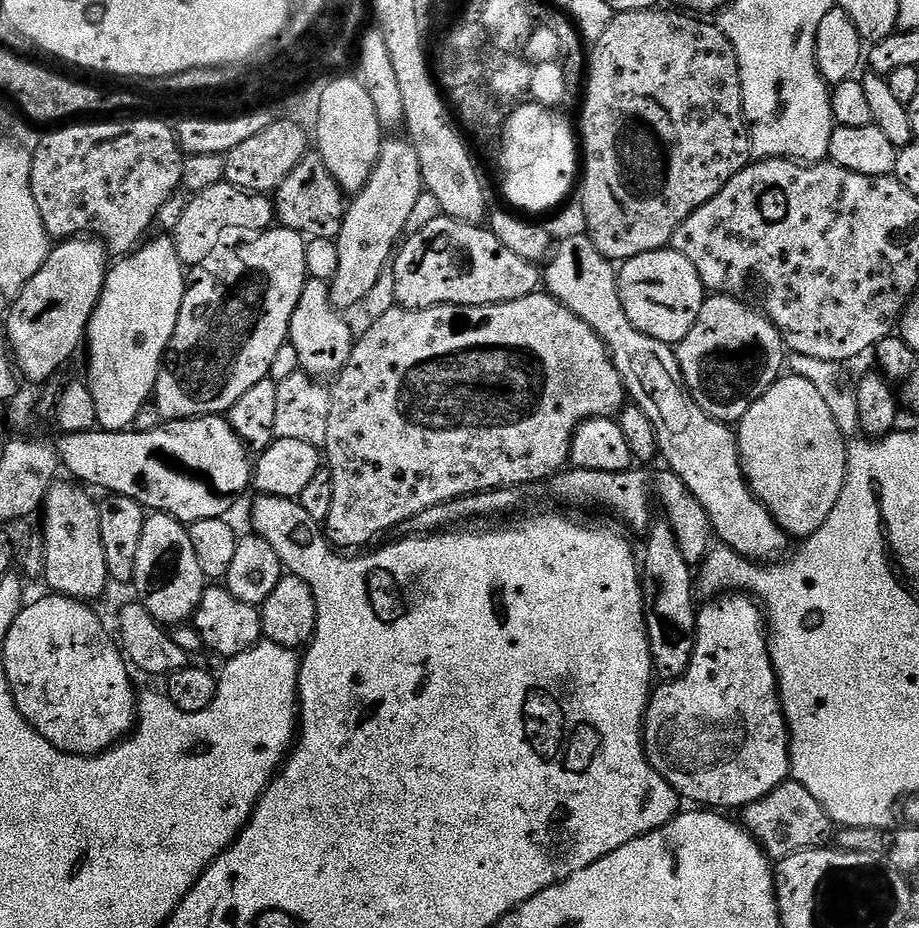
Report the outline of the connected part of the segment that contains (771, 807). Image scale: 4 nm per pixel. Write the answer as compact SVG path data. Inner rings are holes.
M791 778L770 790L770 794L758 798L758 802L747 804L742 809L742 816L742 827L758 841L772 862L790 858L790 854L821 847L827 841L824 839L827 838L828 831L830 836L834 828L822 802L818 802L818 798L814 798L806 786Z

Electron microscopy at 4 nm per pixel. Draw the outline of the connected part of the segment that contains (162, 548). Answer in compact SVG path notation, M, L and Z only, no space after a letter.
M153 512L142 526L142 543L138 545L134 589L139 603L158 623L165 626L187 625L195 617L198 602L206 587L206 577L194 554L188 528L164 512Z

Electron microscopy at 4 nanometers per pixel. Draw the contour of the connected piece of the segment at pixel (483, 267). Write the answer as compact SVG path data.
M443 214L437 217L425 228L418 229L412 237L409 235L395 253L390 271L394 274L394 290L399 307L505 304L526 298L541 287L541 269L533 261L518 258L514 250L502 246L502 242L498 242L487 227L465 224L462 220L454 220Z

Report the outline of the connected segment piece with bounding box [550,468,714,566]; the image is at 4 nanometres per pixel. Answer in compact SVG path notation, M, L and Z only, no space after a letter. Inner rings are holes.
M572 468L571 470L561 470L551 477L552 492L564 504L569 504L572 508L605 508L608 512L613 512L615 519L629 533L647 533L654 523L652 516L652 496L660 499L660 504L665 508L666 518L674 530L674 538L678 538L678 550L682 550L682 558L693 566L703 564L709 552L714 547L714 533L712 523L702 510L702 502L694 498L690 486L678 478L678 474L661 470L661 472L648 472L652 470L640 470L636 472L629 470L626 472L603 472L602 470L582 470Z

